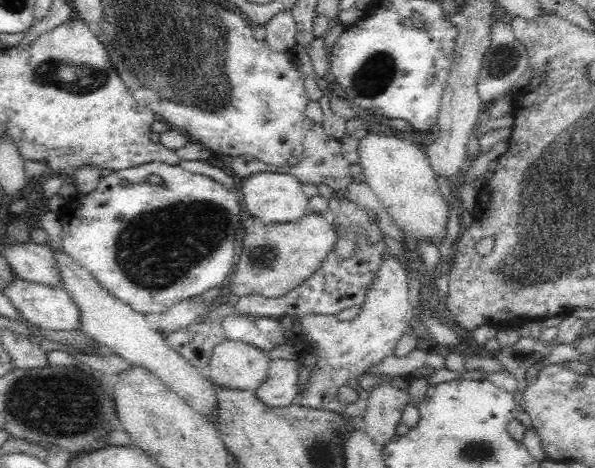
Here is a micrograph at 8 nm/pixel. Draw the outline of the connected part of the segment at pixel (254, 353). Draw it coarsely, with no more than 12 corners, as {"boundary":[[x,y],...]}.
{"boundary":[[225,338],[204,376],[215,388],[253,392],[264,350]]}

